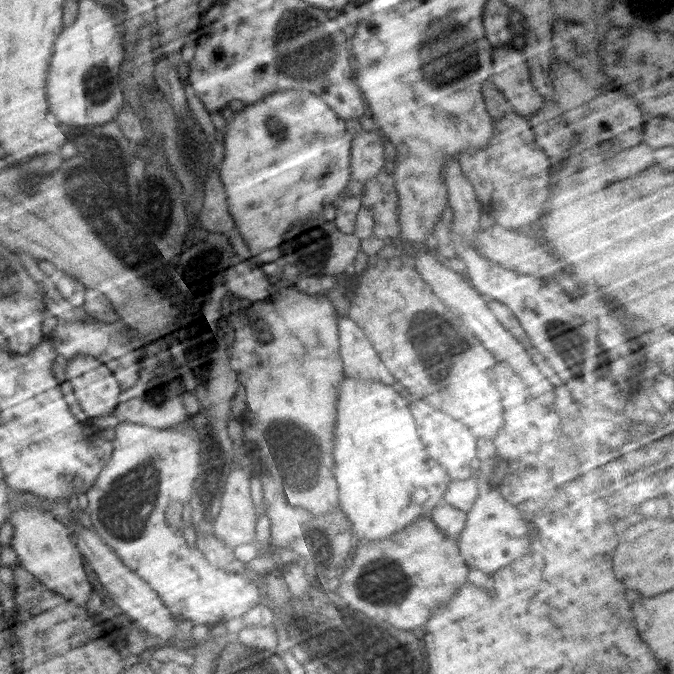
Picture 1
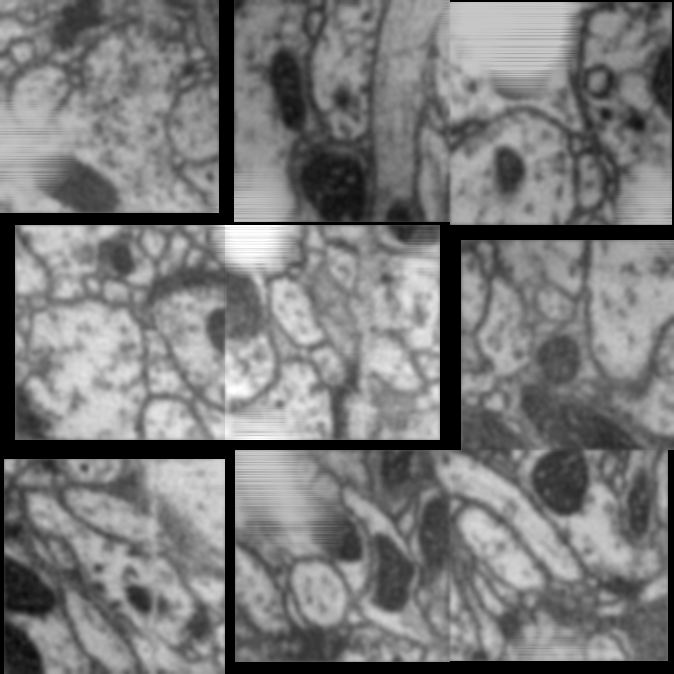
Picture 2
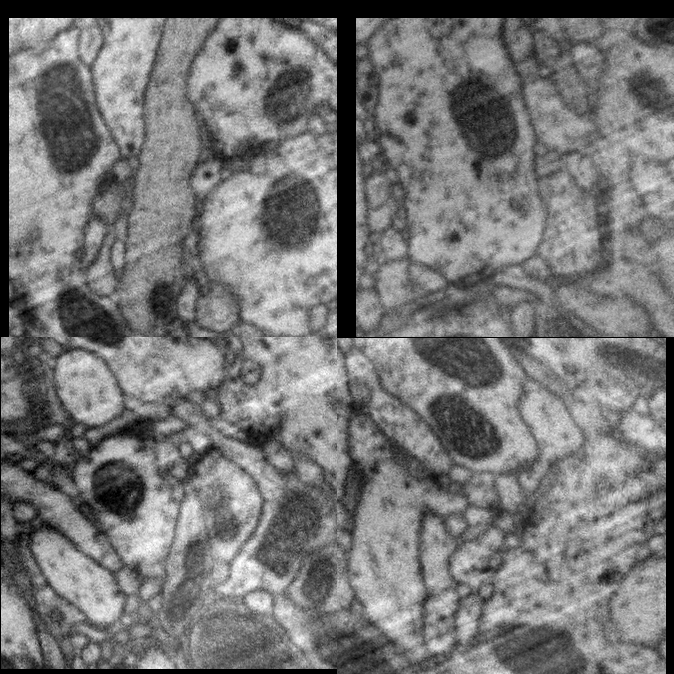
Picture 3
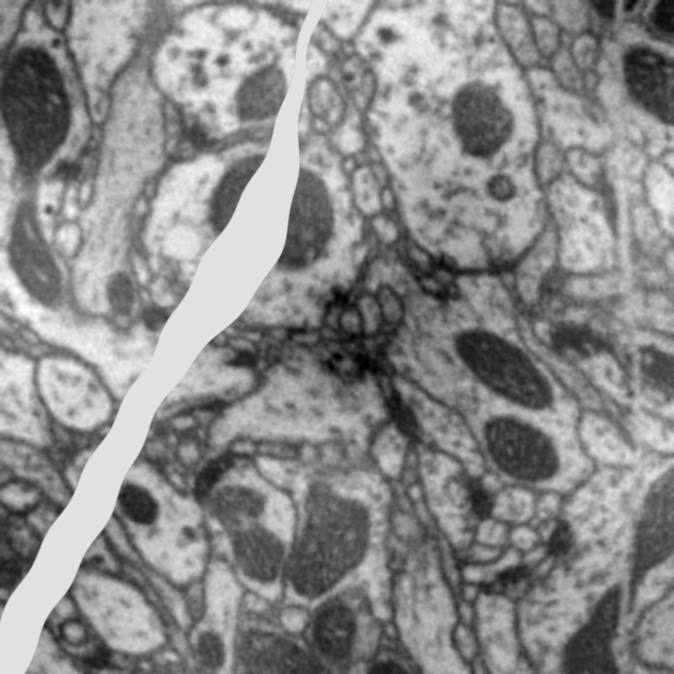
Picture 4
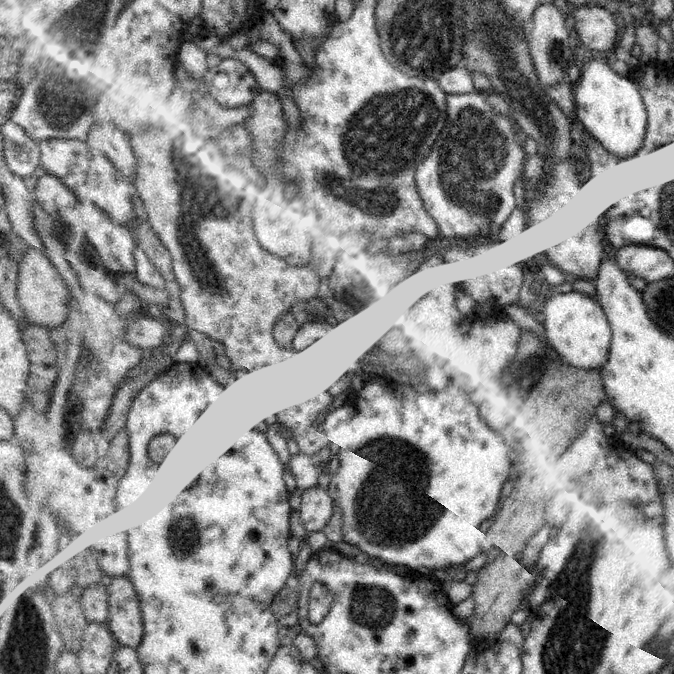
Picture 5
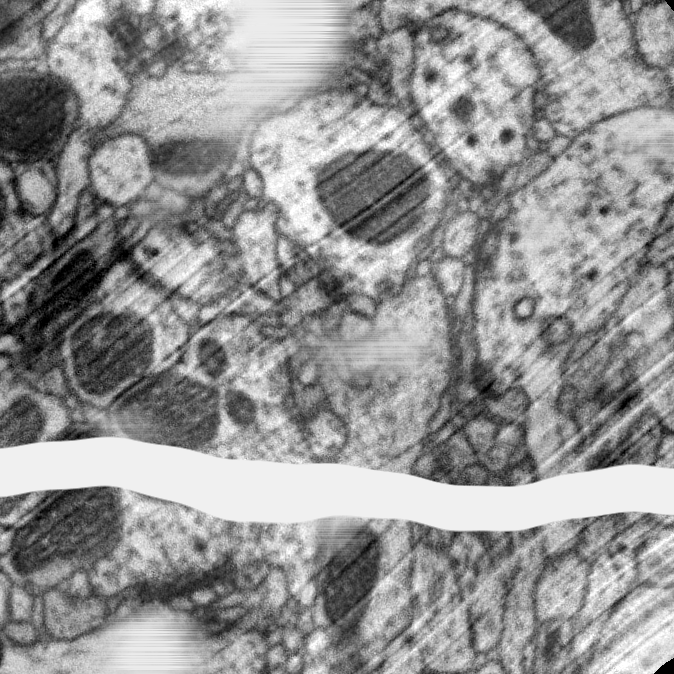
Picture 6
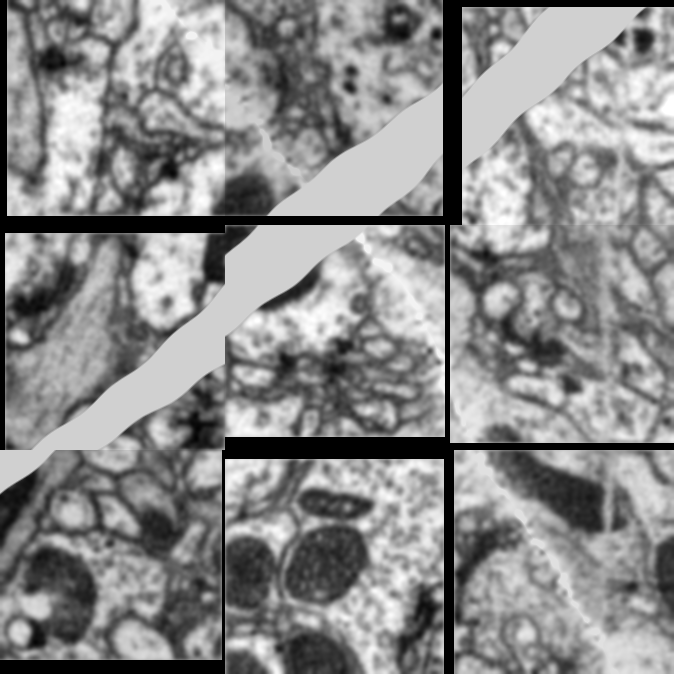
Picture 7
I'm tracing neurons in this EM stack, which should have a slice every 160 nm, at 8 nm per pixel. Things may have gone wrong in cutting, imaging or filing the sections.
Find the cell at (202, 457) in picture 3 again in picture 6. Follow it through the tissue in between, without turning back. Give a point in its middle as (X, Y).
(127, 332)

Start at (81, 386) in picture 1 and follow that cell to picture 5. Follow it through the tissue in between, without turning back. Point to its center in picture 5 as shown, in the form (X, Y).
(574, 322)

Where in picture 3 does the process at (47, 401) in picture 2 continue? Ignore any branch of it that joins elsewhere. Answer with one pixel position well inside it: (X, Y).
(307, 398)

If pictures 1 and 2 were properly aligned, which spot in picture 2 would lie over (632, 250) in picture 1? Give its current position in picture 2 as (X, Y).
(195, 498)

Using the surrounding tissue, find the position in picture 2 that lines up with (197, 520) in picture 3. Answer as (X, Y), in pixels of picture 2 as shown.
(640, 512)

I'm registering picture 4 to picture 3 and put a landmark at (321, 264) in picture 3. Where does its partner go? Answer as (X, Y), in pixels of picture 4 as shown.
(332, 255)

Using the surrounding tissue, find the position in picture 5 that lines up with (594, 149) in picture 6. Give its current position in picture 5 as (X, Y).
(254, 646)

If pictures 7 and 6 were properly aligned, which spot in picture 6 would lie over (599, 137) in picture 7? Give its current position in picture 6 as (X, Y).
(655, 359)

